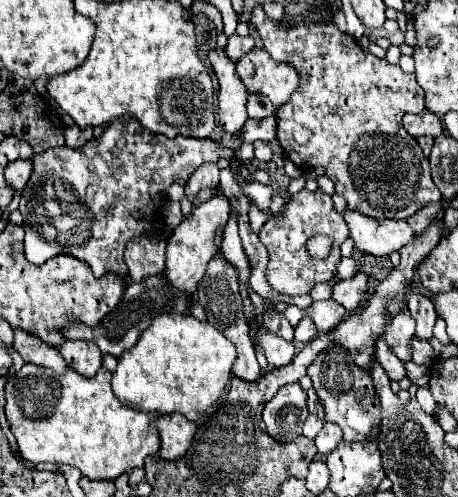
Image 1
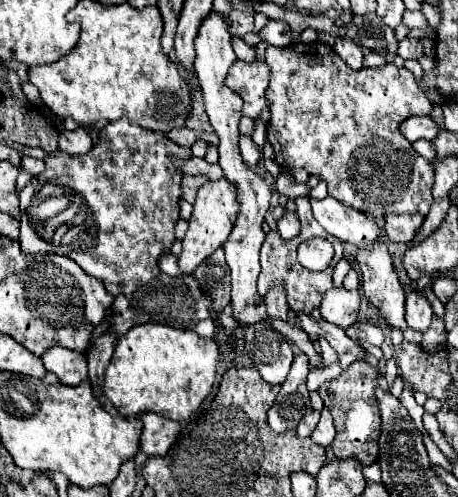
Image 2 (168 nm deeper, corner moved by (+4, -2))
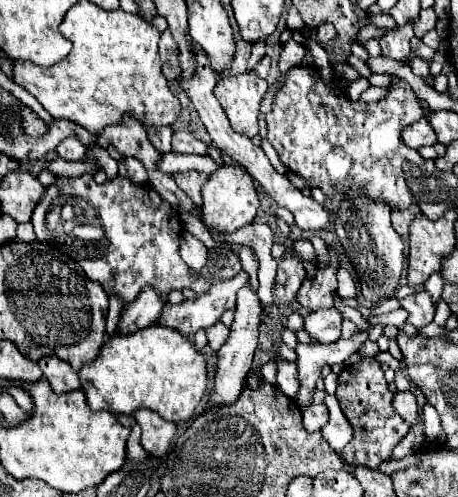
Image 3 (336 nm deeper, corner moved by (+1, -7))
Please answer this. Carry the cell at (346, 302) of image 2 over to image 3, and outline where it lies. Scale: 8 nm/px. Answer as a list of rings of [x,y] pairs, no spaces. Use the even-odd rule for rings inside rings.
[[[322,309],[322,311],[312,311],[304,317],[304,329],[306,333],[322,345],[330,345],[340,339],[340,323],[342,315],[338,309]]]

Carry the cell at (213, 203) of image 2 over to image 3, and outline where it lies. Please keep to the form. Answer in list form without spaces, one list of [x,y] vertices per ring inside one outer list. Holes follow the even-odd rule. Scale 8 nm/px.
[[[222,165],[218,171],[214,171],[208,181],[202,187],[202,219],[206,225],[220,229],[224,235],[234,233],[236,229],[252,223],[258,207],[260,207],[260,197],[254,187],[254,179],[250,173],[238,165]]]

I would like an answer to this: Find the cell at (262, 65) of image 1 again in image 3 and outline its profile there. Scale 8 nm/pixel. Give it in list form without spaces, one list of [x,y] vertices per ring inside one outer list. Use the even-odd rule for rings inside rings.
[[[244,73],[232,79],[224,79],[216,85],[214,95],[236,133],[246,137],[258,135],[260,101],[264,99],[266,89],[268,83],[256,73]]]

